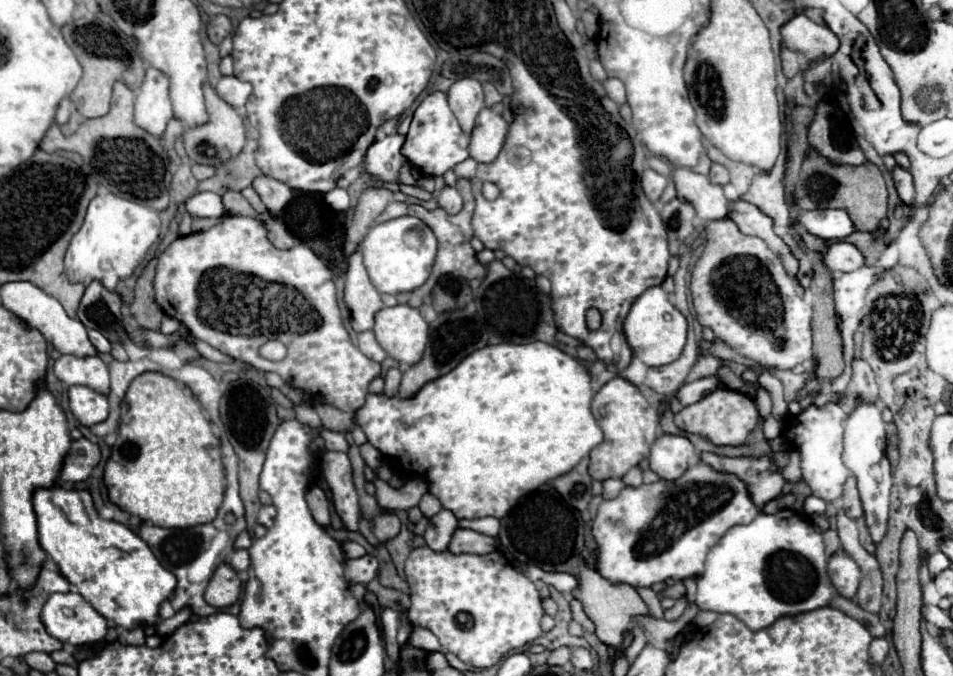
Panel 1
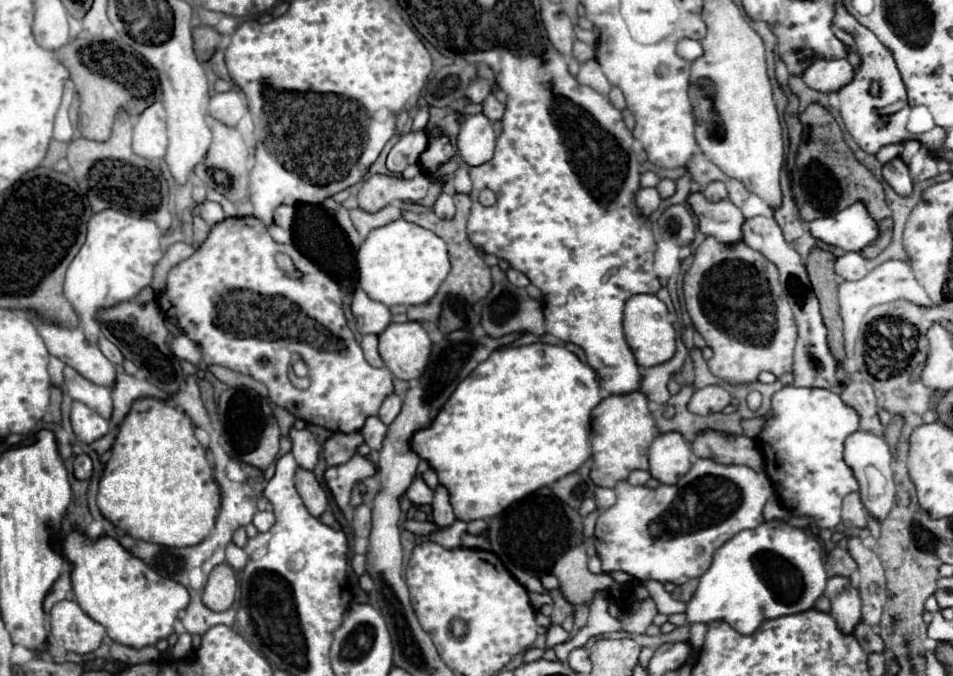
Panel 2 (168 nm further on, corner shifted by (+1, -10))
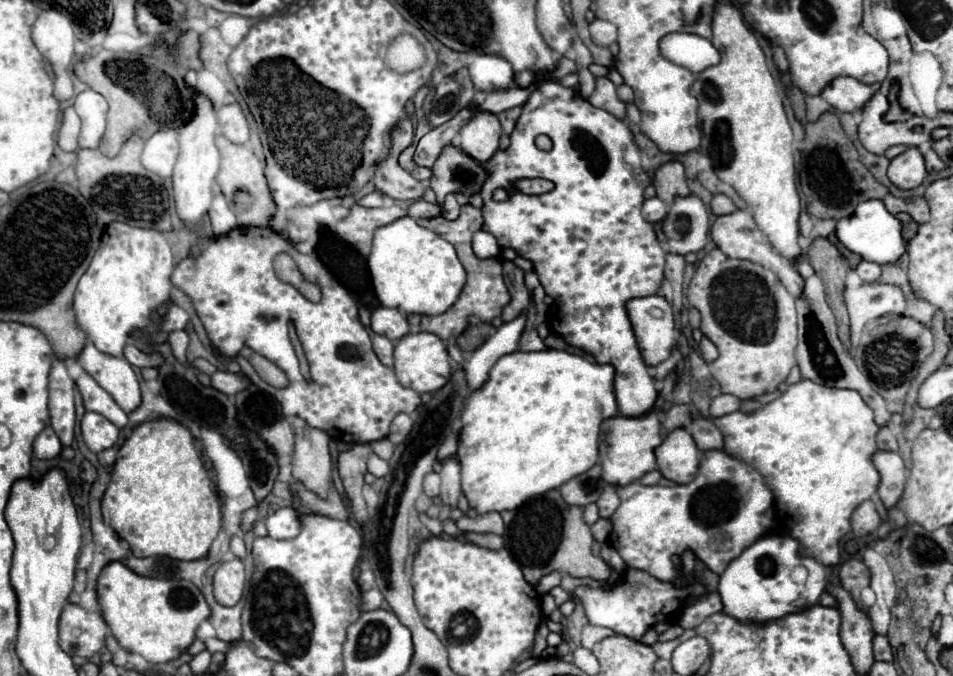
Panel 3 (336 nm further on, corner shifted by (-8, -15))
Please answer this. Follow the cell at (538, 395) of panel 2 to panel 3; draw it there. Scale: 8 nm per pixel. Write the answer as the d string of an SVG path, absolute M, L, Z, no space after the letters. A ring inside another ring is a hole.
M542 350L542 352L512 352L502 356L496 366L490 372L488 382L480 388L474 390L462 410L462 434L460 434L460 446L458 446L458 456L462 462L462 492L466 494L468 502L472 508L478 510L478 514L486 512L502 512L502 510L514 510L522 502L526 502L532 496L540 496L548 490L560 488L566 480L580 476L582 472L590 470L596 460L598 460L598 436L600 436L600 424L602 420L616 416L618 414L618 404L614 396L614 366L612 364L592 364L586 358L578 354L568 354L564 350Z

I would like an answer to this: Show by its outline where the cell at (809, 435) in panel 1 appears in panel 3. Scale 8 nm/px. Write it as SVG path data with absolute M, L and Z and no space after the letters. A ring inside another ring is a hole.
M800 380L764 408L752 414L738 410L716 418L714 424L724 436L724 452L758 468L766 478L776 498L776 510L784 514L786 530L798 540L802 556L814 556L824 566L840 564L840 540L850 530L850 516L858 504L872 498L880 484L880 474L872 464L878 426L862 396L854 390L826 388L812 380Z

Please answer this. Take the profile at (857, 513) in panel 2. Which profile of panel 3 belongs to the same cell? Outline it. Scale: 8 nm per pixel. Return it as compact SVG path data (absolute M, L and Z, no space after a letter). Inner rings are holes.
M866 500L852 514L852 532L856 536L866 536L870 532L876 532L876 528L880 526L880 522L882 522L882 518L876 512L874 502Z

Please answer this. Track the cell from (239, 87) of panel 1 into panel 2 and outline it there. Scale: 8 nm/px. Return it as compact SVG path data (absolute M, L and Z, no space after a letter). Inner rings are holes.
M241 91L215 93L209 103L209 115L225 125L237 125L237 121L247 113L247 101Z

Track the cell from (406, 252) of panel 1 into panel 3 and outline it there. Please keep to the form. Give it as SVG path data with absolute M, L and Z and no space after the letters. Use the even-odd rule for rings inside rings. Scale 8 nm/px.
M410 216L394 220L374 232L368 268L380 304L396 308L402 314L442 314L458 300L466 282L466 270L454 246L436 232L418 226Z

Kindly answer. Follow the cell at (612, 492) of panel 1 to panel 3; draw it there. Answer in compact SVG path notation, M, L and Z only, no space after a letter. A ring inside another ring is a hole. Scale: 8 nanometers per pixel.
M608 486L608 488L602 492L602 496L598 498L596 504L598 504L600 516L602 516L602 518L610 518L610 516L614 514L614 510L618 508L618 504L620 504L620 498L618 498L614 486Z

